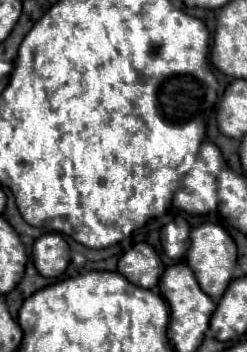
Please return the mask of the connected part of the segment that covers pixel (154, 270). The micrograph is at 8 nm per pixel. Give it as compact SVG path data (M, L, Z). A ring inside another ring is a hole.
M138 242L118 260L118 272L140 288L156 288L162 274L162 264L150 244Z

